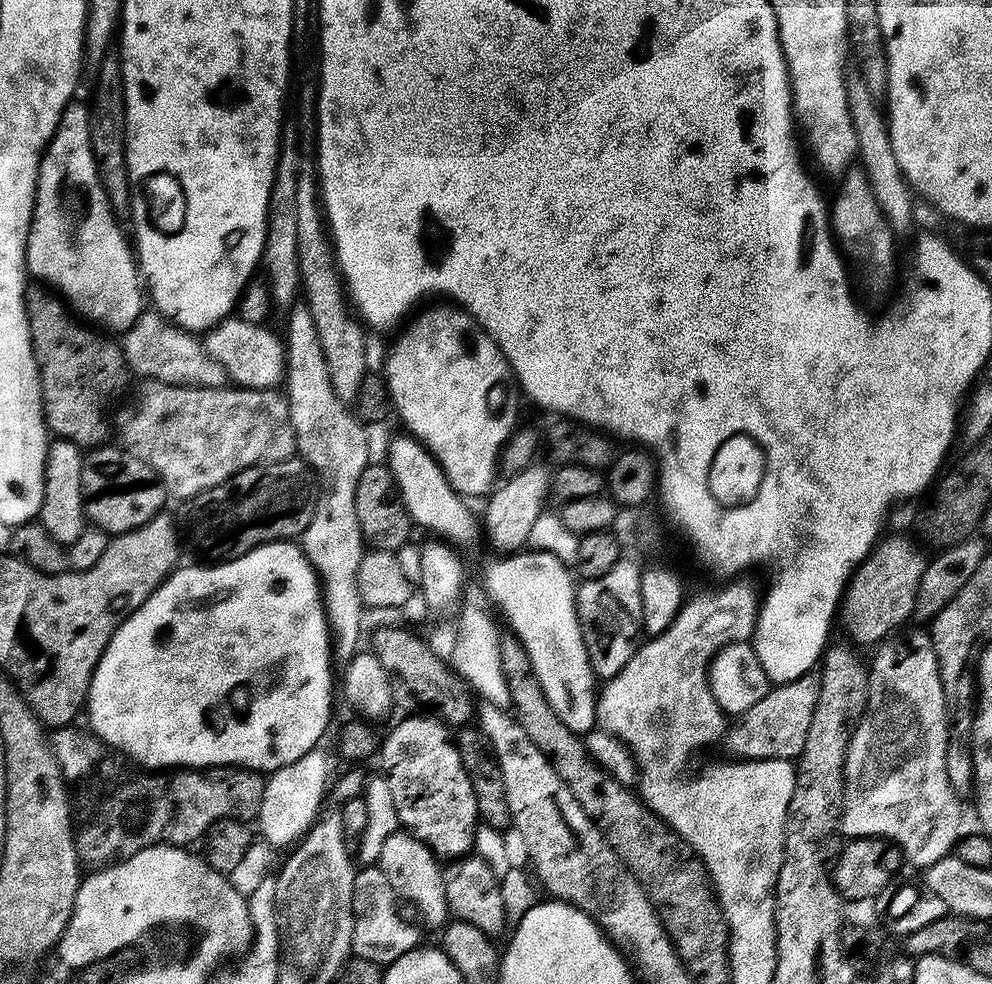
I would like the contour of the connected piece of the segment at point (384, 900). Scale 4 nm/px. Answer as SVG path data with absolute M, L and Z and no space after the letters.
M364 866L357 871L352 899L354 914L352 950L359 959L387 966L393 964L398 958L402 958L402 954L418 947L421 943L421 929L407 924L399 907L401 908L401 905L398 903L396 891L390 886L386 874L379 866Z

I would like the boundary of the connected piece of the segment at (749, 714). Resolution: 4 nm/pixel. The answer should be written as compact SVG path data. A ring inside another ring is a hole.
M807 673L790 683L775 685L758 702L743 713L729 727L724 744L735 757L751 760L799 759L805 748L806 736L813 721L820 693L820 679L815 673Z

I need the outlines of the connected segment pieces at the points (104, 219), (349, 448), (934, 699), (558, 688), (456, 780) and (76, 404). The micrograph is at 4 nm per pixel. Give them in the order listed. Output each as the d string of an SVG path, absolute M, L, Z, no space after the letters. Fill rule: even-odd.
M69 102L40 158L36 203L32 225L28 227L26 268L37 276L33 276L37 281L53 284L48 286L73 309L76 307L85 321L93 320L88 322L101 324L96 325L101 329L109 328L104 329L109 333L123 334L145 311L146 296L129 237L124 237L121 221L100 184L91 148L89 109L87 103Z
M293 304L286 316L286 399L296 431L299 455L316 473L320 487L316 513L310 526L306 526L302 547L326 589L326 604L334 625L335 655L351 658L358 652L356 643L360 640L360 610L362 611L361 598L356 588L356 575L366 553L366 541L360 533L358 514L354 510L358 478L362 478L362 470L370 463L366 428L349 411L346 404L335 396L318 338L318 326L314 324L306 304Z
M924 631L899 636L885 639L875 649L872 664L870 660L868 711L854 730L844 763L844 813L839 831L848 838L875 836L892 841L908 864L925 870L957 847L962 836L962 800L950 786L950 774L946 774L948 711L931 635Z
M521 550L515 554L504 554L500 560L492 560L484 568L484 588L490 599L496 603L501 614L508 619L511 631L520 640L520 644L530 656L535 677L546 694L547 701L558 714L562 722L576 735L582 736L597 725L596 698L598 690L594 682L595 675L589 662L583 628L576 608L576 584L568 574L569 569L561 560L549 552Z
M408 714L405 717L389 730L388 736L386 732L378 749L380 764L384 767L382 779L386 786L390 786L390 794L394 794L394 810L400 819L399 827L411 836L417 836L437 857L459 858L469 855L476 843L478 817L472 783L456 749L453 733L444 721L427 714Z
M29 283L24 290L24 309L28 315L28 329L32 332L36 366L40 369L44 423L53 437L81 446L103 445L108 436L108 424L104 421L104 392L118 391L130 377L124 349L117 341L115 344L107 340L112 338L85 326L79 319L71 320L69 309L51 291L43 290L48 291L39 283Z

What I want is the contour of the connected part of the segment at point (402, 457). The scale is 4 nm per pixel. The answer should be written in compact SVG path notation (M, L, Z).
M398 434L391 437L386 463L394 474L396 485L402 494L403 504L413 523L417 527L422 526L436 533L433 535L447 541L460 544L472 543L476 536L479 537L480 528L477 519L475 522L473 514L465 505L467 504L465 499L450 486L440 464L427 449L421 449L420 452L396 452L401 442Z

